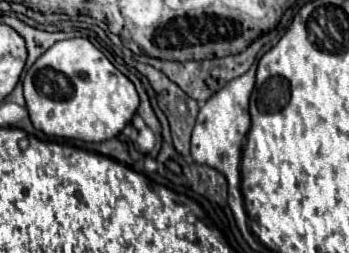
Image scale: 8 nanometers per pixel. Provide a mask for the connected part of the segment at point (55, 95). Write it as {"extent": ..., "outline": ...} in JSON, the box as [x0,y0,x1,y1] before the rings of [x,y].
{"extent":[23,38,139,142],"outline":[[[71,38],[53,44],[27,70],[23,90],[33,126],[57,138],[83,142],[111,140],[131,122],[139,108],[139,94],[133,82],[87,38]]]}

